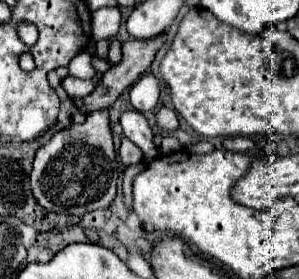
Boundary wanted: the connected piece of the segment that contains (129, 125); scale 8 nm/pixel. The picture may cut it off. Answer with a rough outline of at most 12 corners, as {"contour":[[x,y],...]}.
{"contour":[[124,111],[120,125],[146,159],[158,155],[152,129],[140,111]]}

